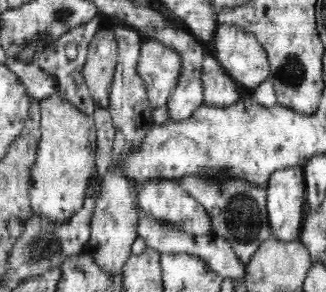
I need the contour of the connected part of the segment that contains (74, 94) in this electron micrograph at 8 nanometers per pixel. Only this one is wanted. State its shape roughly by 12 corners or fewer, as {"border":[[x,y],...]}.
{"border":[[100,17],[64,33],[34,57],[57,93],[93,117],[83,77]]}

